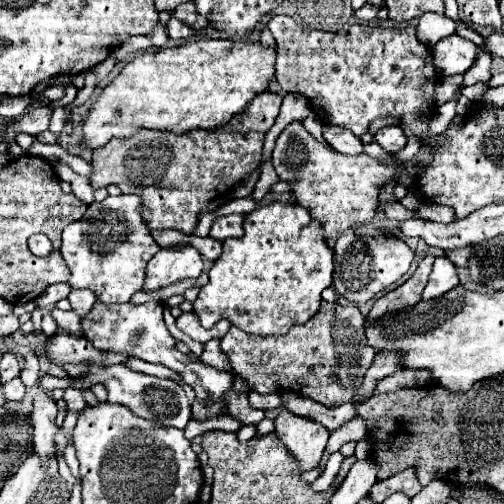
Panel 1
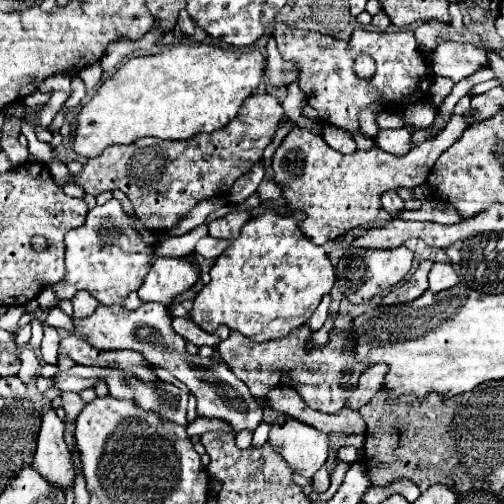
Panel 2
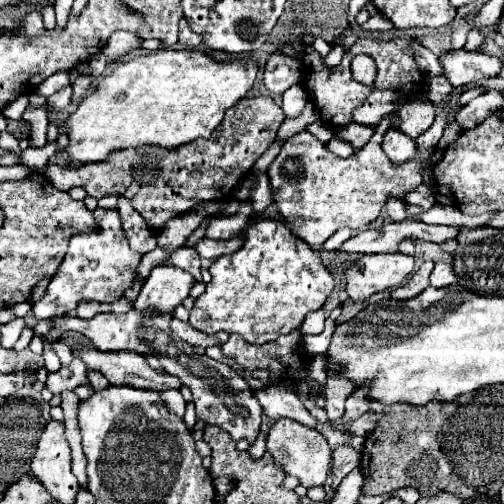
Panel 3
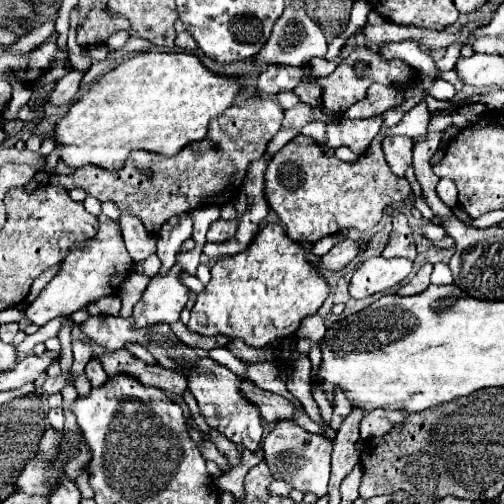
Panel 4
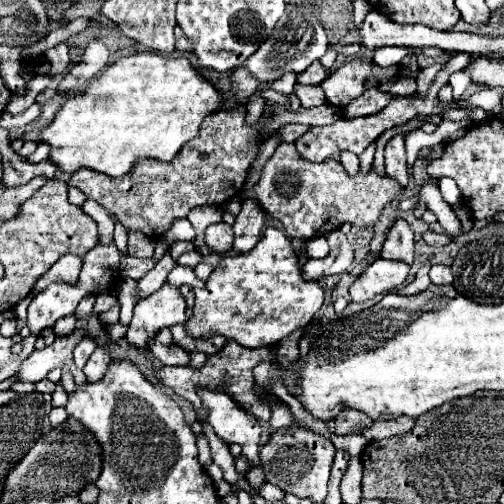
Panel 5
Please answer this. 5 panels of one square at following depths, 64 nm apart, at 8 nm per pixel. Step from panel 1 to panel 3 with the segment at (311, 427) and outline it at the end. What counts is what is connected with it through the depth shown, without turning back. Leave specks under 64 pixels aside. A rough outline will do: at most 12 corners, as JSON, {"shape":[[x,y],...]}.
{"shape":[[280,418],[266,450],[304,488],[324,486],[326,438]]}

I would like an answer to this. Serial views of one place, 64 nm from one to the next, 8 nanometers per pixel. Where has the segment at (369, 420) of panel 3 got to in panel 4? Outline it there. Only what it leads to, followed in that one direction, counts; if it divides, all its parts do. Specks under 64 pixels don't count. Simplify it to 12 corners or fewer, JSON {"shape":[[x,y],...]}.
{"shape":[[394,410],[368,412],[360,438],[384,436],[400,424],[404,414]]}

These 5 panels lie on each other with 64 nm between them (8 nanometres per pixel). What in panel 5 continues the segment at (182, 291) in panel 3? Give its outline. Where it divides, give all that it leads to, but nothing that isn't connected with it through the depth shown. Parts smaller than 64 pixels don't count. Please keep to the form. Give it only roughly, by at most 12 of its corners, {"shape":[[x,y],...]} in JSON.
{"shape":[[164,284],[134,308],[126,342],[148,350],[162,328],[186,322],[178,288]]}

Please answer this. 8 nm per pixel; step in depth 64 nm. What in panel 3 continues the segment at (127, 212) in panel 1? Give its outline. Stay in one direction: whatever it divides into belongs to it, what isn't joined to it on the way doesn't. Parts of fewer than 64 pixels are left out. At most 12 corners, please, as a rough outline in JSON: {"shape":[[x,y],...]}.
{"shape":[[98,208],[98,230],[70,238],[68,252],[32,304],[36,320],[78,302],[112,302],[132,286],[118,210]]}

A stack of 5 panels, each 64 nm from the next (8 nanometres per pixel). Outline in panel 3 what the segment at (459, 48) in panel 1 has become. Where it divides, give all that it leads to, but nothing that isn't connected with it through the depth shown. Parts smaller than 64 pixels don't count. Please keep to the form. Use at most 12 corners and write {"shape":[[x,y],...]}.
{"shape":[[446,52],[440,64],[454,88],[496,78],[502,60],[484,52]]}

